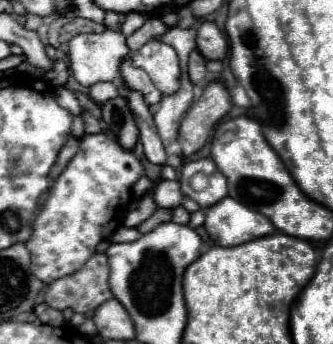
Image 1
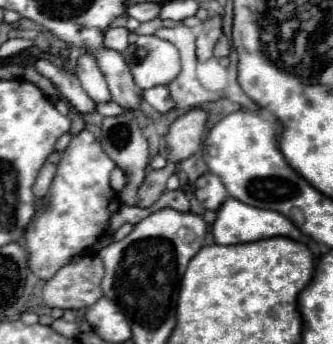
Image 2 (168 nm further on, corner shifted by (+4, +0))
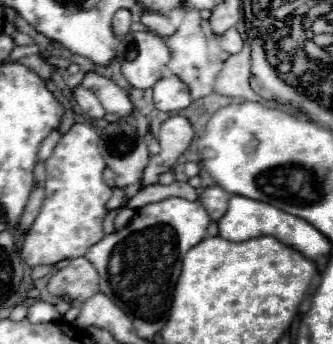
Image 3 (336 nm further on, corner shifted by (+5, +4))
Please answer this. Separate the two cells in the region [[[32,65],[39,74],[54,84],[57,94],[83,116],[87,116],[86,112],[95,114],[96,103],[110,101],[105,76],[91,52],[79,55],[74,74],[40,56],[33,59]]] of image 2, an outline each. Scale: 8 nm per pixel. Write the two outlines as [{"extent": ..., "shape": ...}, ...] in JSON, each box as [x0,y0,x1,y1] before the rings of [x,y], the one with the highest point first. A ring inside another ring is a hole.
[{"extent":[74,51,110,103],"shape":[[[86,51],[79,55],[77,60],[76,72],[74,72],[79,80],[80,86],[87,96],[95,103],[104,103],[110,101],[110,93],[105,76],[101,73],[99,64],[95,59],[95,55]]]},{"extent":[32,57,96,116],"shape":[[[36,57],[32,61],[33,68],[39,74],[48,78],[56,87],[57,94],[68,102],[70,107],[80,112],[83,116],[87,116],[86,112],[95,114],[96,103],[87,96],[87,93],[82,90],[76,74],[65,70],[62,67],[52,64],[46,58]]]}]

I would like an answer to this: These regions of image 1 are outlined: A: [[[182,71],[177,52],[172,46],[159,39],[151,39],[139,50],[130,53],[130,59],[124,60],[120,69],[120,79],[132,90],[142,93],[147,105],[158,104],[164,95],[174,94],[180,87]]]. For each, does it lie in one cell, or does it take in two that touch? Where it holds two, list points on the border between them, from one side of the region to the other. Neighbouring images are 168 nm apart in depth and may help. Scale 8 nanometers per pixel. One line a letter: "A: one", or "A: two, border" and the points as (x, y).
A: two, border (130, 59), (136, 67), (139, 67), (148, 76), (150, 81), (163, 95)

